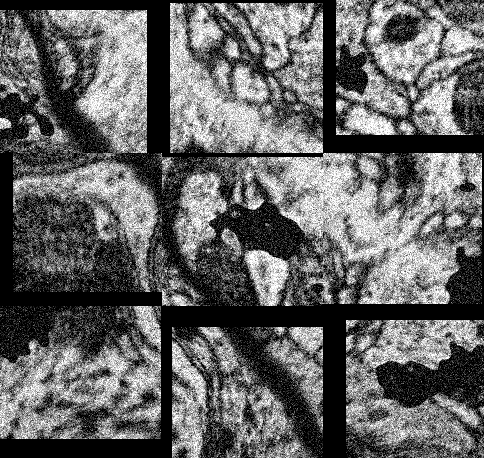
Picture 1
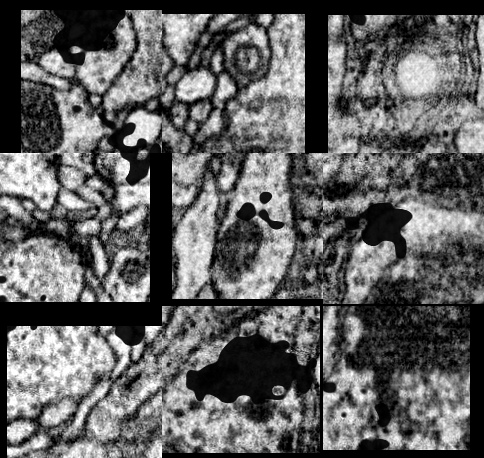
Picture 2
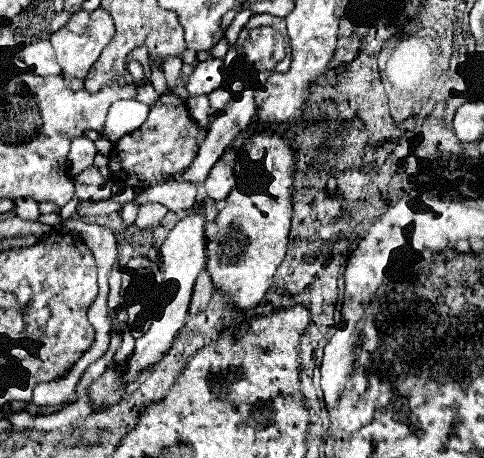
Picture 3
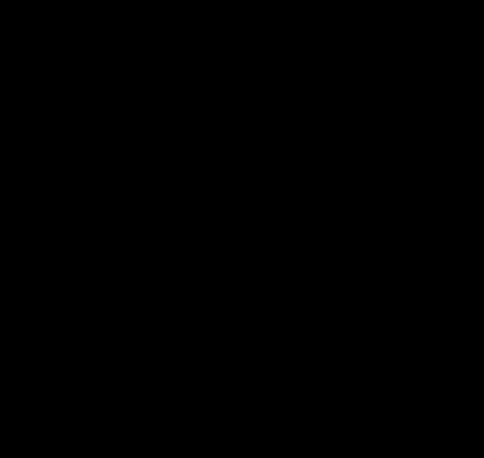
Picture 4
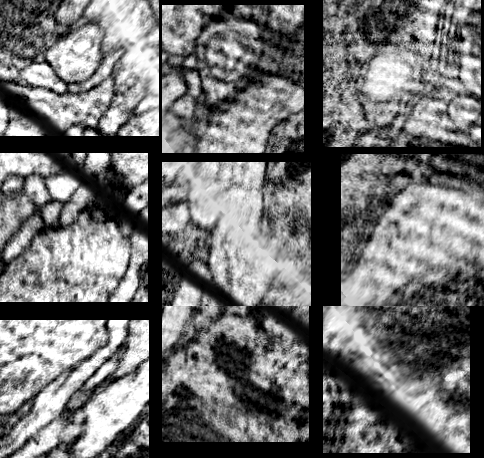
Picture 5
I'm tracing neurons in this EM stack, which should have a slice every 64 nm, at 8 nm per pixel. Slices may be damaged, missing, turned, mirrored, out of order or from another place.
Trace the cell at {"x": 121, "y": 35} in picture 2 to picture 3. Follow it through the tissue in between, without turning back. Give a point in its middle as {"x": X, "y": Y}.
{"x": 78, "y": 44}

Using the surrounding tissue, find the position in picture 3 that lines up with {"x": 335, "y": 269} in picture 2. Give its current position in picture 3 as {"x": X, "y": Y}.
{"x": 335, "y": 271}

